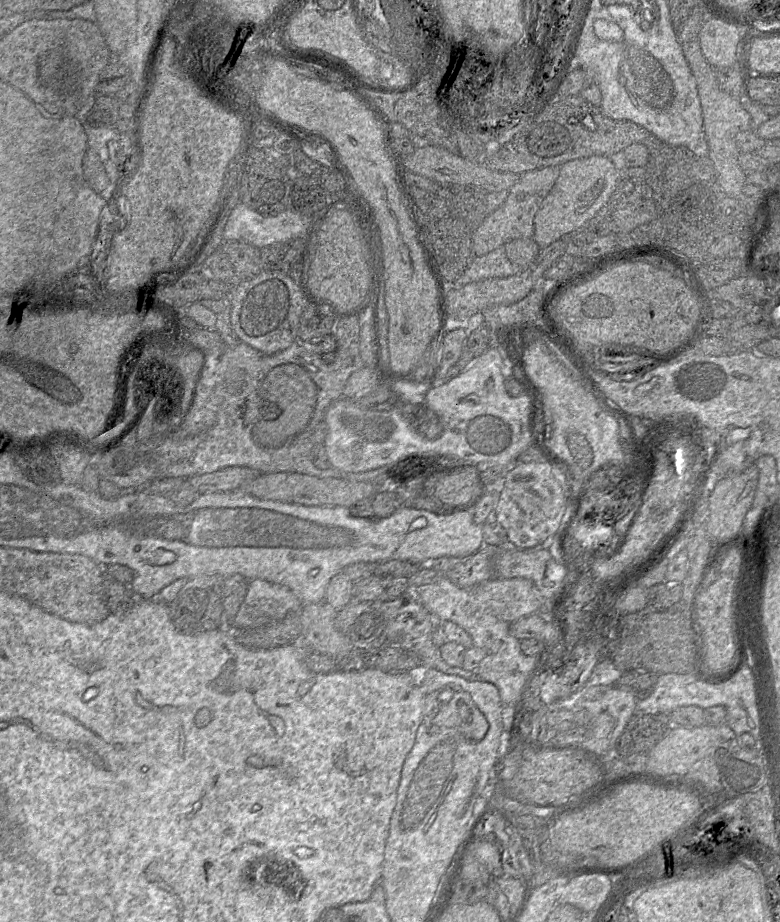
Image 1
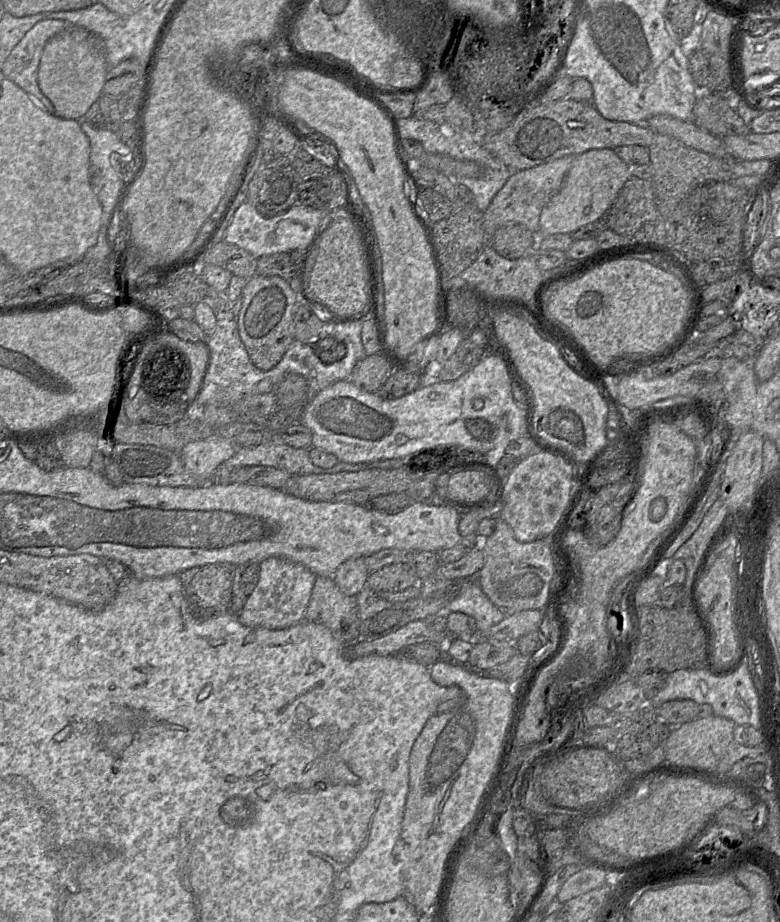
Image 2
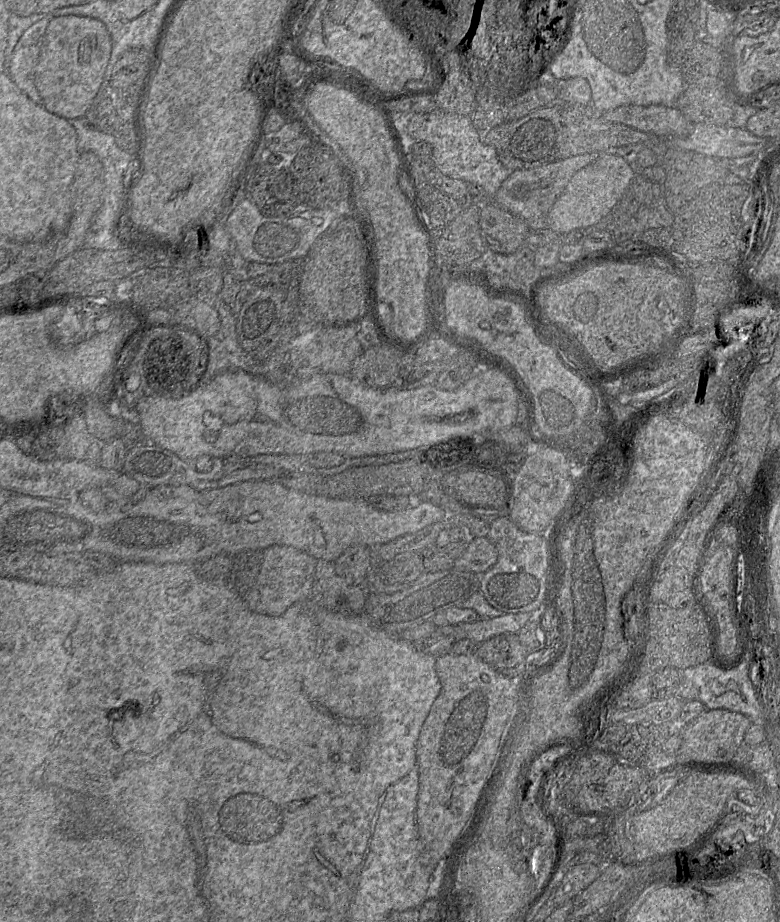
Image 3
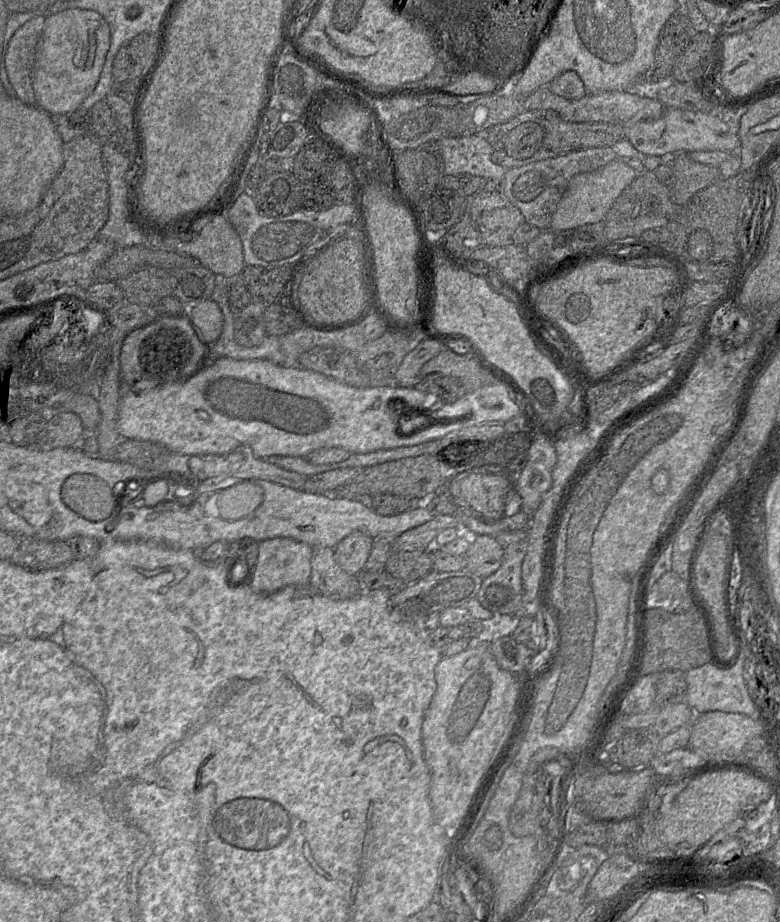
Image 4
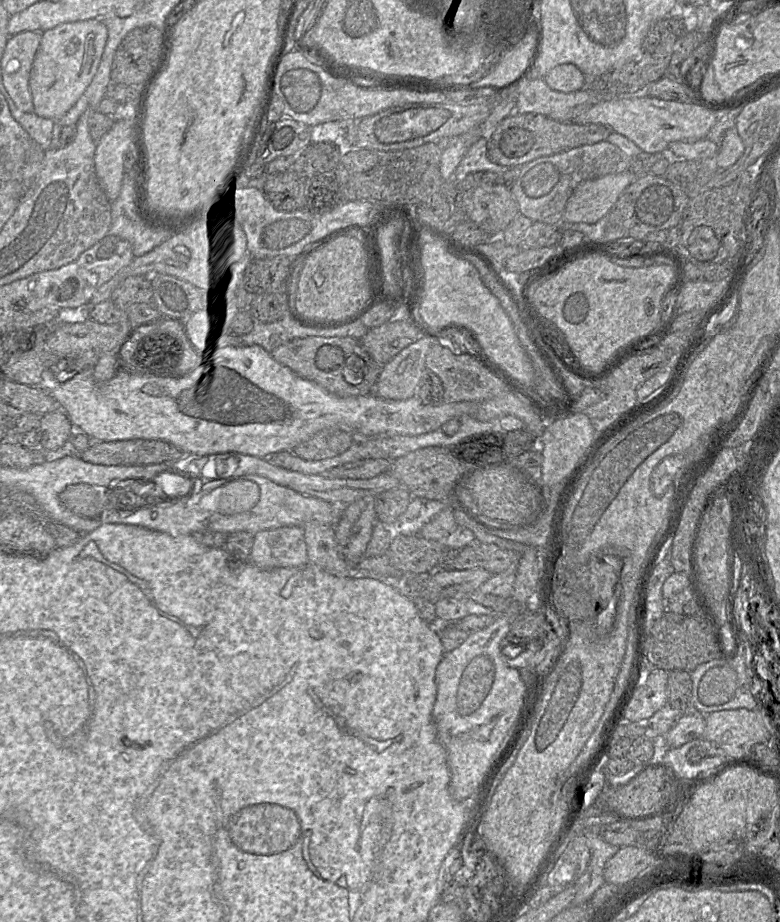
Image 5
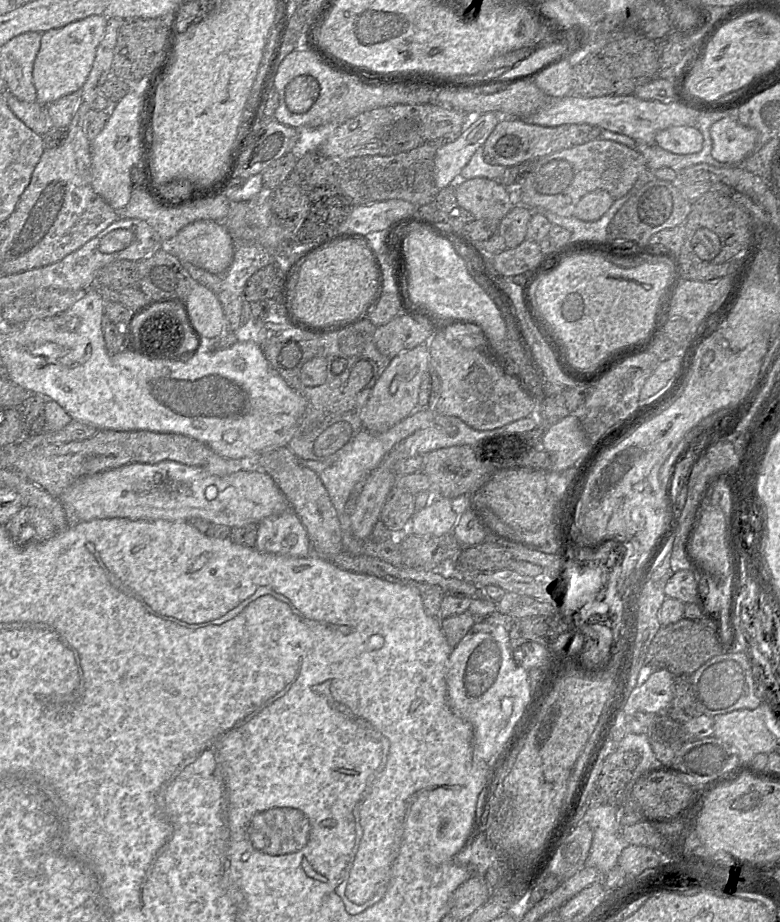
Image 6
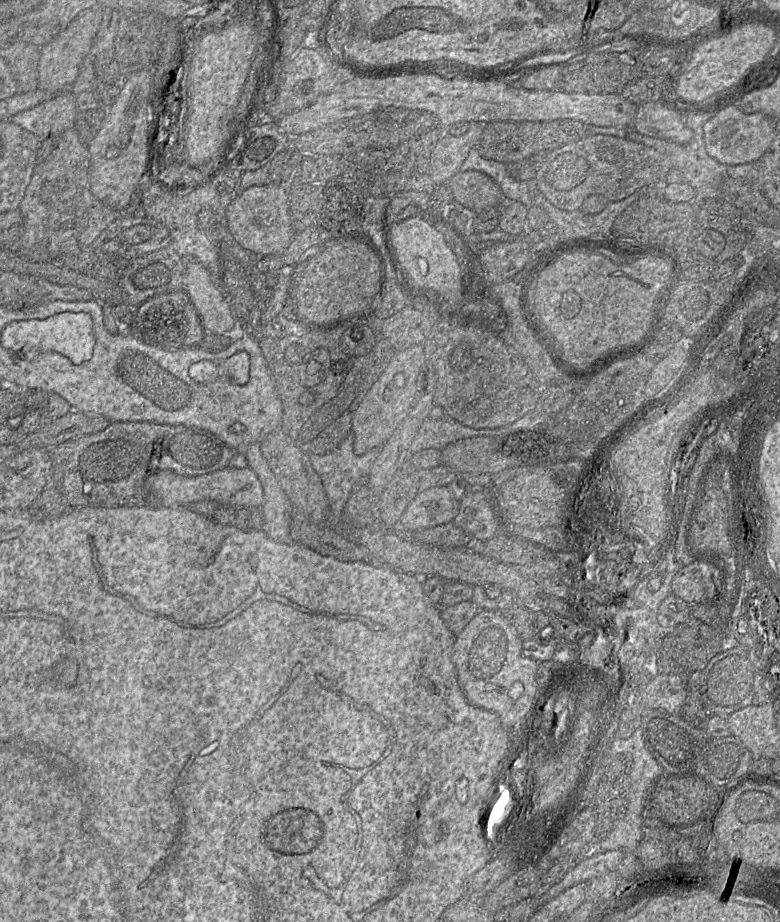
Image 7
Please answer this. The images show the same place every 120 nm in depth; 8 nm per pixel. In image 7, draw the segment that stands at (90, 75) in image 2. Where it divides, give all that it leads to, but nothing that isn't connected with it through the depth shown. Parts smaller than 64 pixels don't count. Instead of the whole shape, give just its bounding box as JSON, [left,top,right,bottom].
[38,5,104,93]

